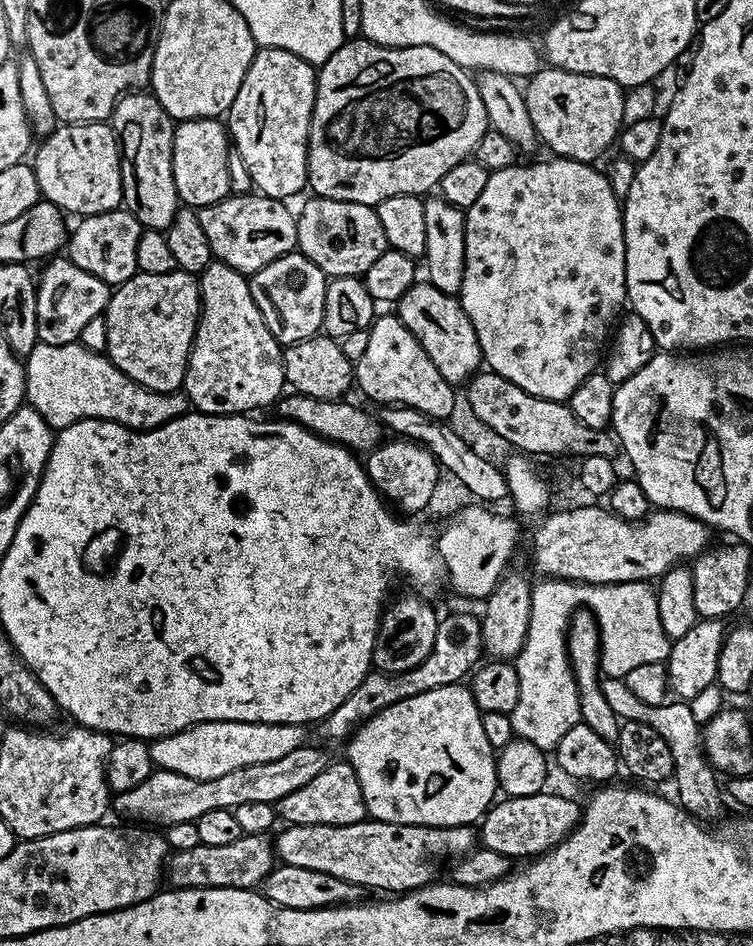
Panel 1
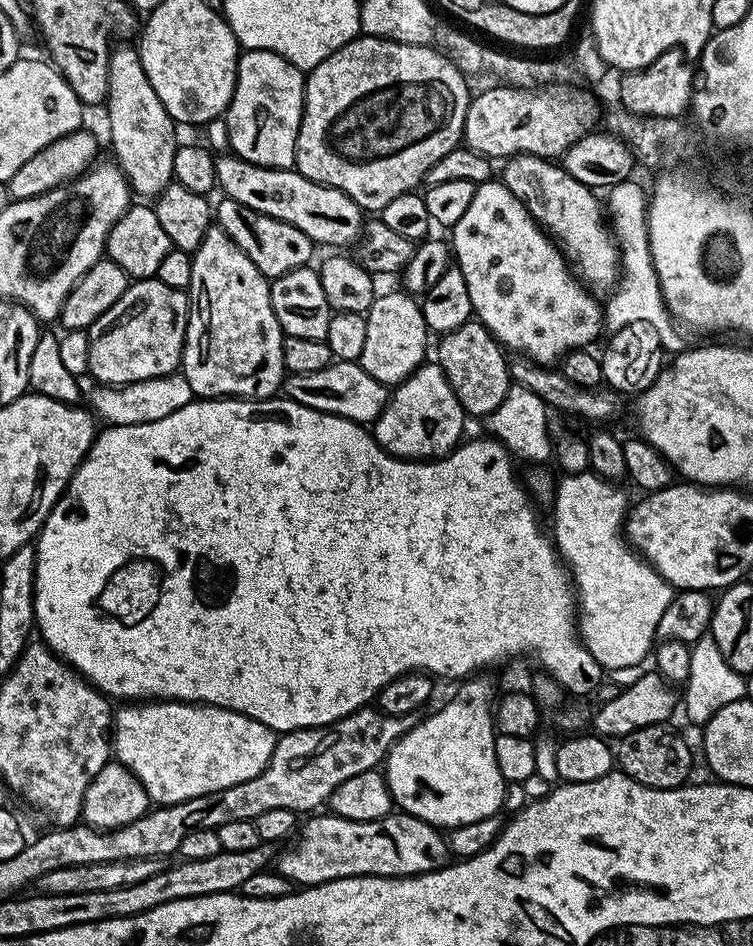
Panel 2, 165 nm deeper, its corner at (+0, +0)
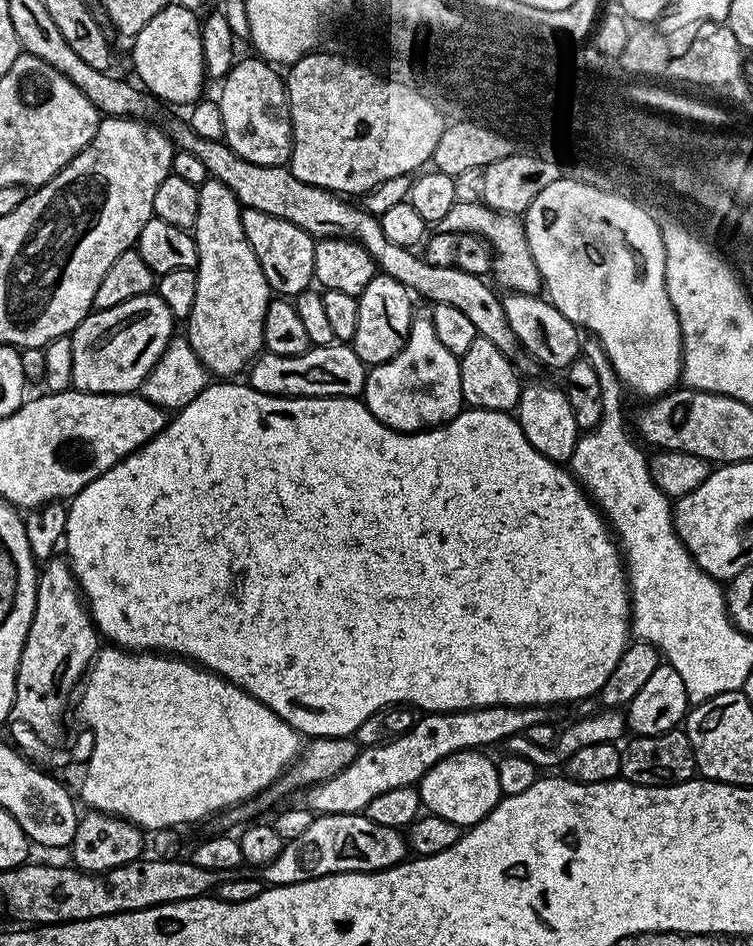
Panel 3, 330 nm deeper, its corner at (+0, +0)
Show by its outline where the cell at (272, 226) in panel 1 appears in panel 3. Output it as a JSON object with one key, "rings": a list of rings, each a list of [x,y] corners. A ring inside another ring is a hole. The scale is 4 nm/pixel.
{"rings":[[[241,207],[240,213],[242,230],[246,230],[246,242],[250,242],[250,250],[254,250],[254,258],[258,258],[262,274],[266,274],[269,289],[280,298],[295,298],[309,291],[314,284],[314,237],[294,226],[294,222],[286,222],[286,218],[278,218],[262,210]]]}

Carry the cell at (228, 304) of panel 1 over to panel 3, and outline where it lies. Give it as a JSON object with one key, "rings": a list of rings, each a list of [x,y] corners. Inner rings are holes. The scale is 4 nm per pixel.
{"rings":[[[207,179],[199,185],[198,222],[194,229],[198,246],[195,266],[198,291],[186,327],[188,345],[216,378],[236,378],[251,365],[264,348],[264,323],[270,289],[250,242],[242,230],[242,205],[220,180]]]}

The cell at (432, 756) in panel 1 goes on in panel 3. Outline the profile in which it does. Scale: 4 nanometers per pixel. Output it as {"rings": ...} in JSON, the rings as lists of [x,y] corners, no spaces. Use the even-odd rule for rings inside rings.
{"rings":[[[480,750],[455,752],[442,758],[442,762],[430,766],[428,773],[420,779],[418,787],[421,805],[431,815],[461,826],[471,826],[485,820],[502,799],[496,760]]]}

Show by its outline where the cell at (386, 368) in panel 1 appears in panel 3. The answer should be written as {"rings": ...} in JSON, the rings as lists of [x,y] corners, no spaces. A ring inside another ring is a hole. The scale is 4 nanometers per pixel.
{"rings":[[[377,274],[370,286],[362,290],[358,299],[358,330],[354,330],[354,338],[350,342],[353,350],[358,354],[358,358],[362,358],[365,366],[381,364],[394,358],[394,354],[403,350],[410,334],[414,315],[413,293],[406,286],[402,286],[402,282],[394,282],[394,278]]]}

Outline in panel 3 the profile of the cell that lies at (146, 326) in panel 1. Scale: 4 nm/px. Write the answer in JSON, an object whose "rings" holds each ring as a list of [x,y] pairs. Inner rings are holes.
{"rings":[[[158,294],[130,298],[130,302],[122,302],[122,306],[89,312],[86,319],[70,334],[74,346],[72,388],[78,392],[135,393],[174,338],[172,324],[174,317],[170,314],[170,306],[166,306]]]}

